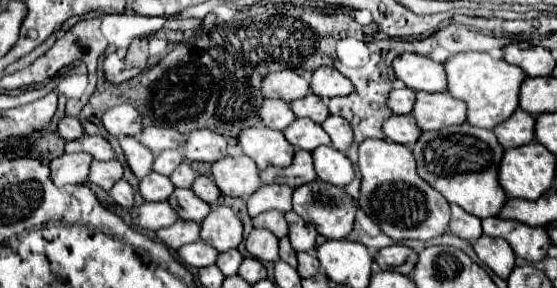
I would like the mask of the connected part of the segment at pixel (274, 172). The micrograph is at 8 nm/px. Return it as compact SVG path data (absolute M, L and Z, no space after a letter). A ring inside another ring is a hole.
M297 150L293 162L287 168L269 166L269 170L259 172L259 178L261 178L263 184L285 184L285 186L289 186L293 190L297 186L309 184L309 182L313 182L317 178L315 176L315 170L313 170L311 152Z

